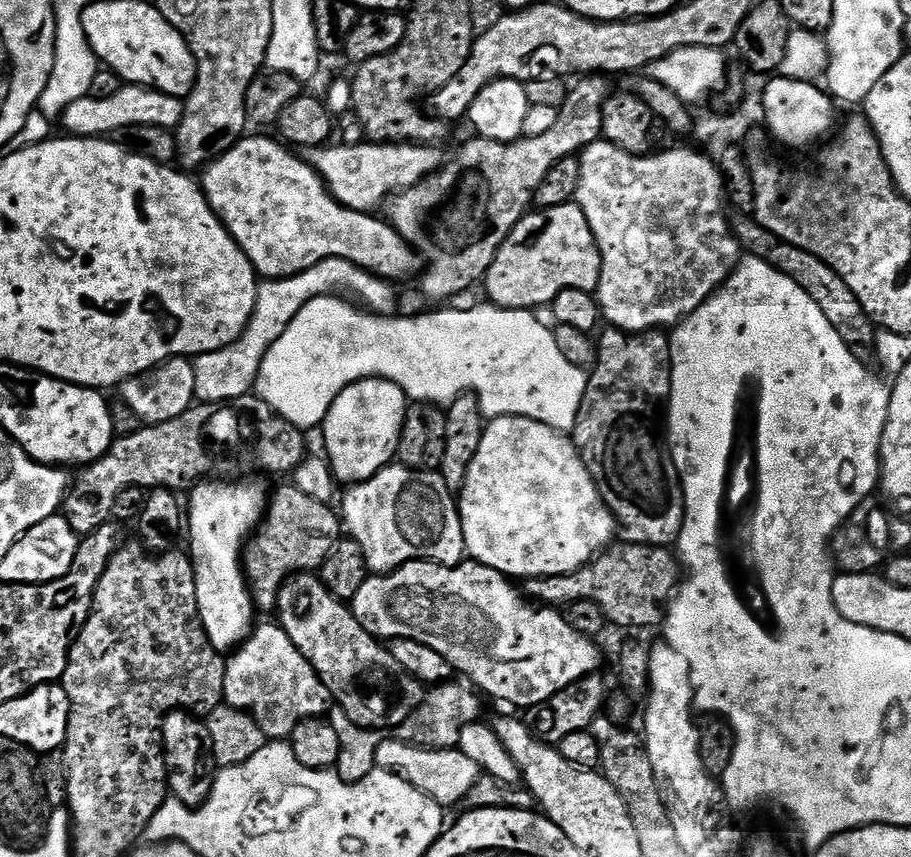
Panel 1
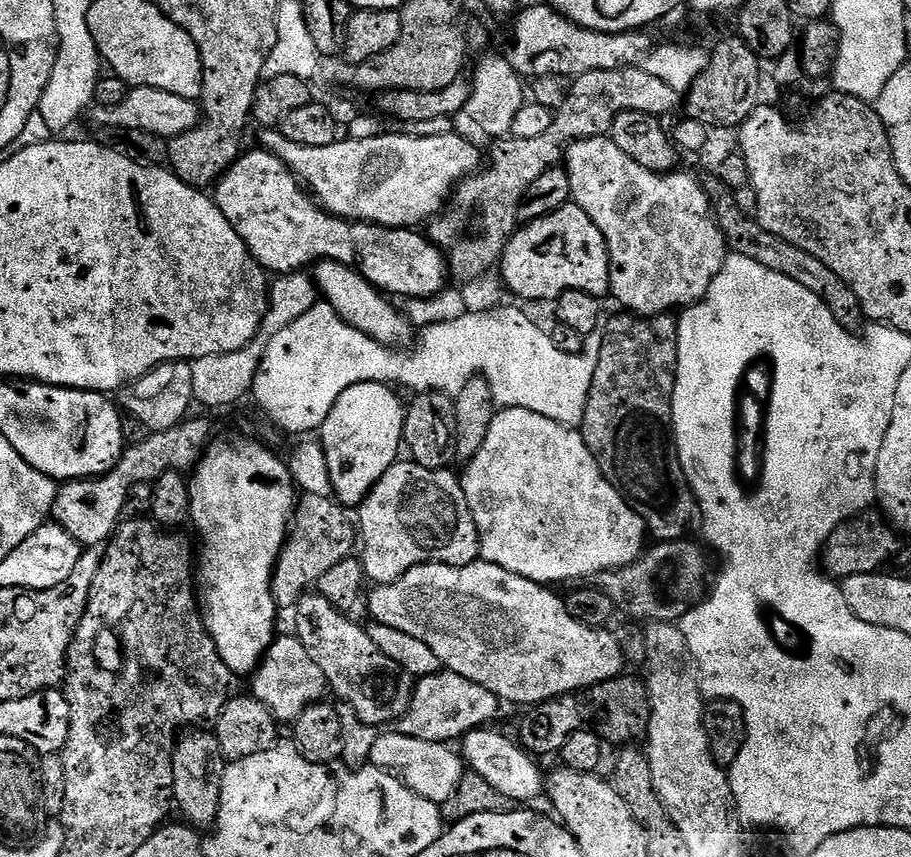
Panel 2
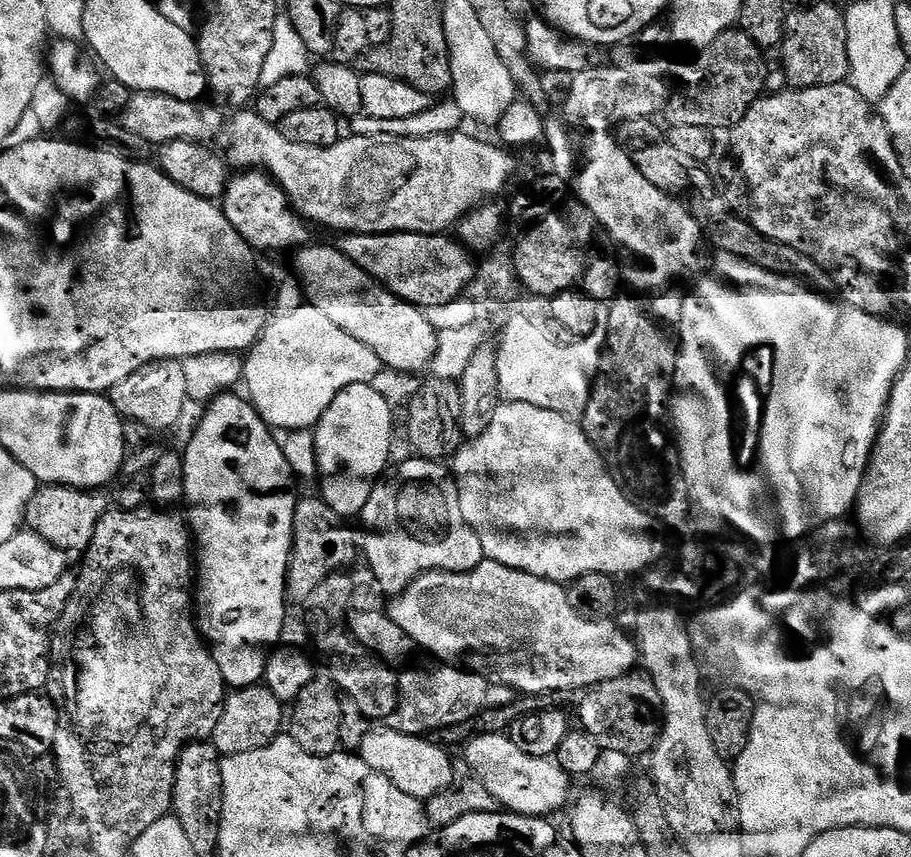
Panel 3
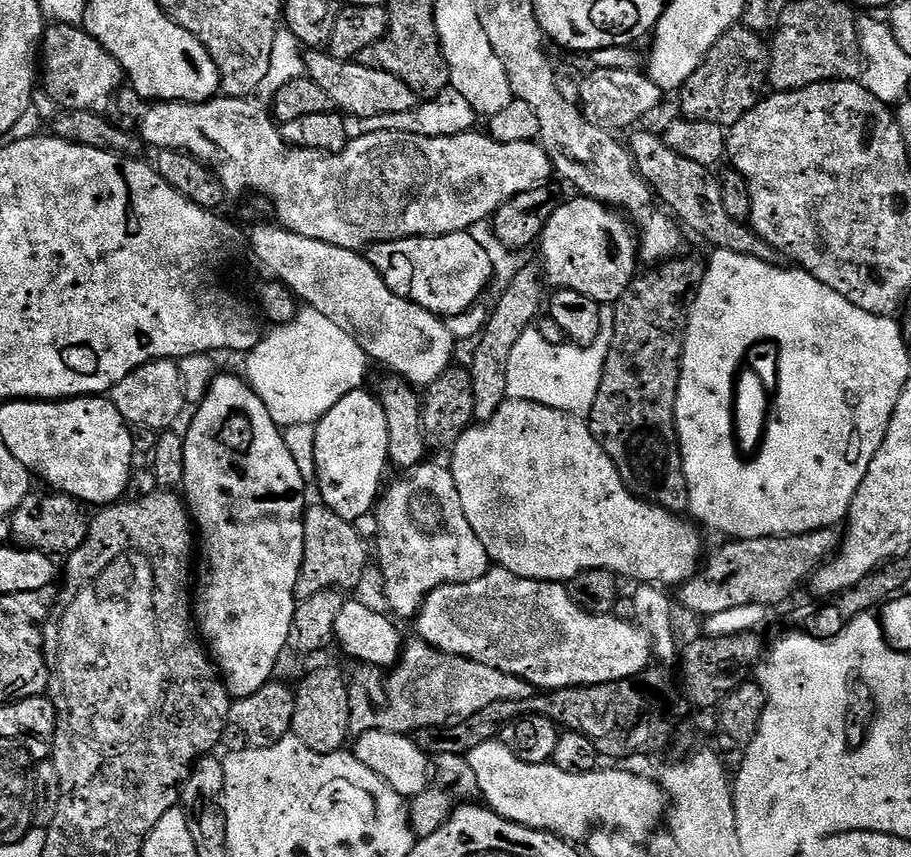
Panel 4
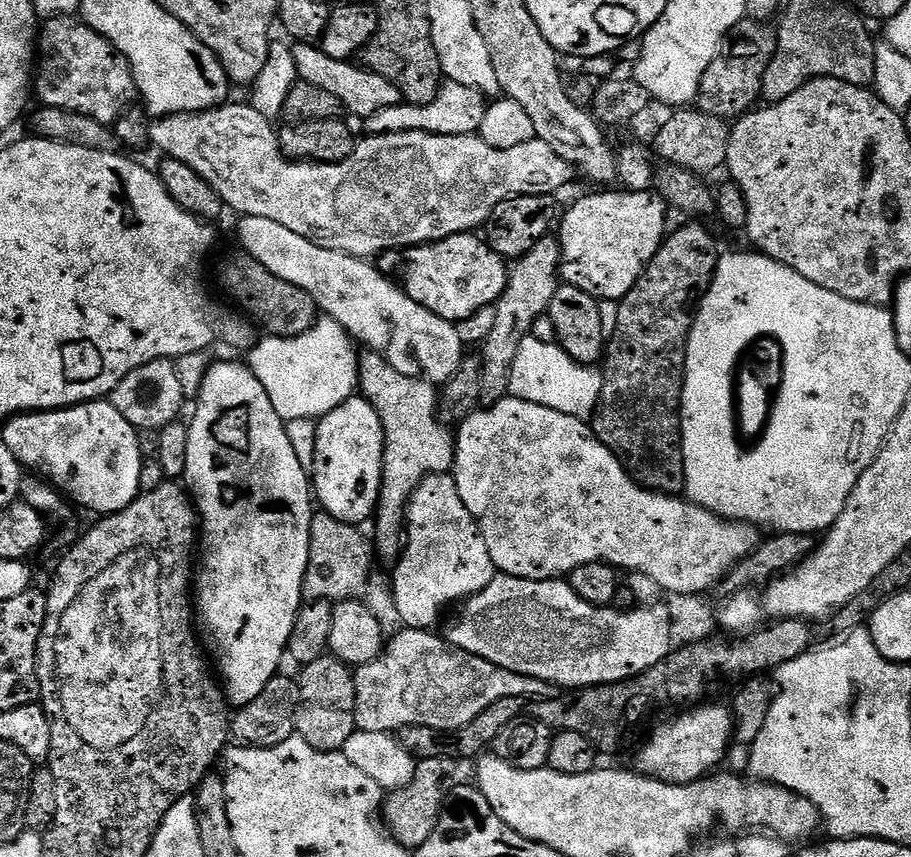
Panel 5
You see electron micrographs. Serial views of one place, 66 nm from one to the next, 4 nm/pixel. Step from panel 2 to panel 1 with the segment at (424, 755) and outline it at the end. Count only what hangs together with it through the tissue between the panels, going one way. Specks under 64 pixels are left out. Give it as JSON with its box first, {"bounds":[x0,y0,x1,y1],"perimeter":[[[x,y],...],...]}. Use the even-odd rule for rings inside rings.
{"bounds":[375,738,481,806],"perimeter":[[[395,738],[381,739],[375,745],[375,767],[382,772],[392,772],[398,778],[410,782],[422,794],[426,794],[434,802],[442,806],[467,801],[470,790],[481,779],[480,767],[466,754],[462,754],[456,748],[418,748],[415,744],[407,744]]]}

